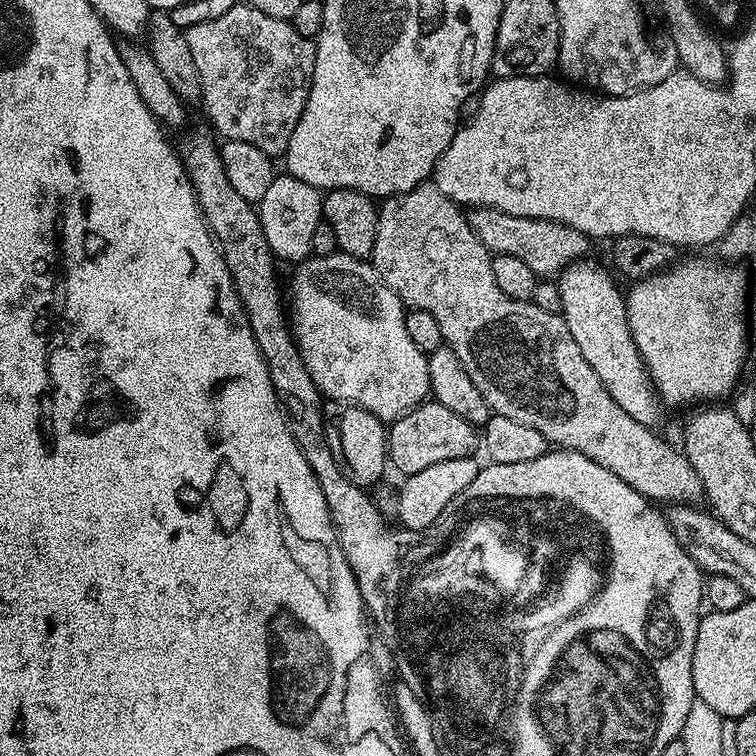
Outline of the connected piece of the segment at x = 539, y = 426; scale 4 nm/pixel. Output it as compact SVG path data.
M425 182L409 192L387 197L379 205L378 230L374 238L374 250L370 257L372 267L376 269L382 282L386 282L386 286L390 286L390 290L394 290L394 294L398 294L405 309L417 308L426 310L426 314L434 314L434 318L442 330L444 344L450 350L454 350L454 354L458 354L462 366L466 366L466 374L470 374L470 382L474 382L474 386L478 386L482 398L486 398L489 409L495 415L514 418L517 422L523 422L525 426L534 426L534 430L538 430L538 434L545 436L549 445L555 446L557 449L586 454L586 458L590 458L590 462L598 462L598 466L606 466L606 470L610 470L610 474L618 474L618 478L622 478L622 482L626 482L626 486L638 490L638 494L642 494L648 500L659 502L664 506L695 505L698 501L696 499L701 499L704 496L704 487L702 478L698 478L698 470L694 470L694 466L690 466L683 451L677 445L675 448L674 445L667 444L659 436L661 434L659 431L642 426L642 422L634 422L634 418L630 418L630 414L626 414L626 410L622 410L622 406L618 406L618 402L614 402L614 398L610 398L610 393L607 392L606 386L602 386L598 374L594 374L590 362L586 362L586 358L582 358L582 350L578 350L578 342L574 342L574 338L570 334L570 326L566 326L559 311L547 312L533 302L515 300L502 294L498 282L494 282L492 258L493 253L489 252L486 246L482 246L482 242L474 234L474 230L470 230L467 215L462 211L461 205L446 198L446 194L442 194L442 190L438 190L435 182Z

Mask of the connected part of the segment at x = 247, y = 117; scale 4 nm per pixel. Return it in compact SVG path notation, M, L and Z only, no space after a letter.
M242 2L222 14L222 18L214 18L214 22L202 22L199 26L184 29L184 37L190 45L194 66L198 66L202 105L221 137L250 142L250 146L258 146L258 150L267 156L283 157L290 146L290 134L294 134L294 126L298 126L302 110L310 98L316 61L315 43L298 34L289 21L270 18L270 14L262 14L262 10L254 10Z

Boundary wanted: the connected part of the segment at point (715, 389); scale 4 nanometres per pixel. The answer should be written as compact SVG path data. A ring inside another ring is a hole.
M696 254L689 256L692 256L689 260L677 259L664 271L635 281L629 287L632 289L626 292L632 337L642 354L644 365L648 367L652 385L656 387L661 401L668 406L692 404L695 400L727 401L744 370L744 324L740 315L748 300L748 280L736 266L719 268L712 260L699 260Z

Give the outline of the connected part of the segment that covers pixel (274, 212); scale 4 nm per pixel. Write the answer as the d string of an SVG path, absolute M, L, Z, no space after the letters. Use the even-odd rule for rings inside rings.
M287 174L273 175L270 187L258 202L262 234L270 246L273 257L280 262L289 260L289 265L292 266L312 255L310 241L314 229L322 223L323 214L324 197L321 189L302 182L302 178L294 178Z

